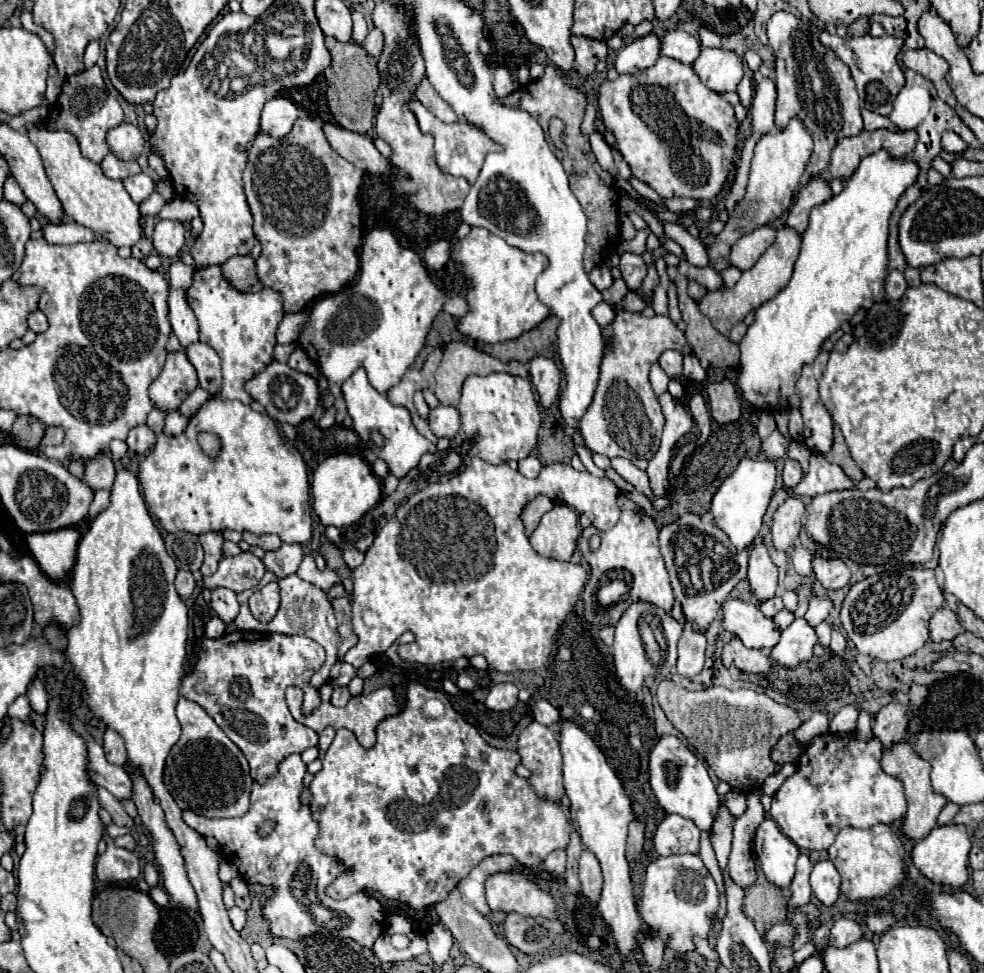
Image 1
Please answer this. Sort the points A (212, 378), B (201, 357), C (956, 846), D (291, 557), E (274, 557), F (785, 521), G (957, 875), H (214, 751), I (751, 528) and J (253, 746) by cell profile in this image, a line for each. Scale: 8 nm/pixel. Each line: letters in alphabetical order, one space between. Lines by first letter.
A B
C G
D E
F
H
I
J

